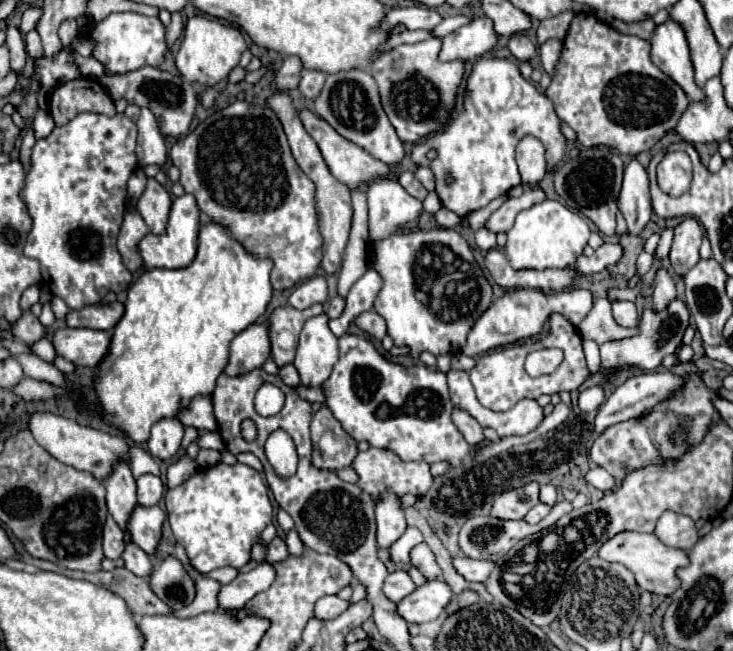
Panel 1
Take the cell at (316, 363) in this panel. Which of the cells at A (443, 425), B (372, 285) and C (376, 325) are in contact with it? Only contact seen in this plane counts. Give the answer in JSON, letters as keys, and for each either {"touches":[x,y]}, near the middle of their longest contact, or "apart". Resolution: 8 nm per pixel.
{"A":{"touches":[335,363]},"B":{"touches":[330,329]},"C":"apart"}

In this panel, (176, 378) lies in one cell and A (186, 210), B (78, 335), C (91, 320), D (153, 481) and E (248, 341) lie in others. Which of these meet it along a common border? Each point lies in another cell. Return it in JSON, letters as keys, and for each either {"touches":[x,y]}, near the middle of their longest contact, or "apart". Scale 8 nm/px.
{"A":{"touches":[185,265]},"B":{"touches":[106,352]},"C":{"touches":[122,314]},"D":"apart","E":{"touches":[234,337]}}

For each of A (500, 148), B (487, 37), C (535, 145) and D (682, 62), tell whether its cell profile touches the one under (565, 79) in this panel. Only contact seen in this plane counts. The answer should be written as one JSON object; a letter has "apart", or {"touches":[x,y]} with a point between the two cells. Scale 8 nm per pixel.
{"A":{"touches":[552,106]},"B":"apart","C":"apart","D":{"touches":[666,73]}}

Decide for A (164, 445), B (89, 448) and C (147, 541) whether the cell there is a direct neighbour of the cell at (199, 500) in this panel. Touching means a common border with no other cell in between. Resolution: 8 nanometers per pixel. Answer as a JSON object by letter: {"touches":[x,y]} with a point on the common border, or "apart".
{"A":"apart","B":"apart","C":{"touches":[165,514]}}

